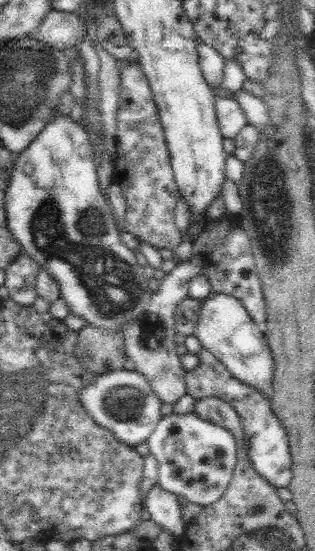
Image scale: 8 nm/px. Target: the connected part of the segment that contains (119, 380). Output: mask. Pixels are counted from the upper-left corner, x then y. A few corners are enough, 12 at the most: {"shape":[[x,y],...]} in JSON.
{"shape":[[136,368],[99,375],[81,396],[88,413],[136,447],[164,402]]}

